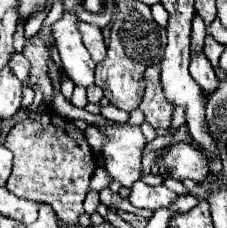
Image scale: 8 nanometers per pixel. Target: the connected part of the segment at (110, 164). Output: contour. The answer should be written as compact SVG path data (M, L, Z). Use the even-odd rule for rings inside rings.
M117 125L113 129L101 127L107 133L107 143L103 145L103 157L105 157L105 169L109 175L119 181L125 187L131 187L141 177L141 149L147 143L141 129L137 125Z

